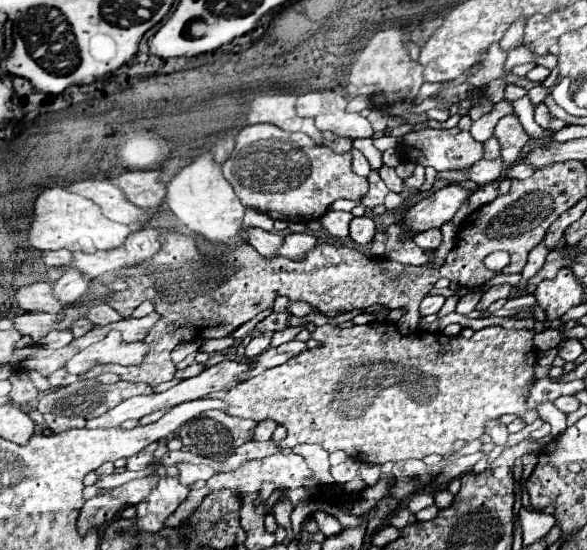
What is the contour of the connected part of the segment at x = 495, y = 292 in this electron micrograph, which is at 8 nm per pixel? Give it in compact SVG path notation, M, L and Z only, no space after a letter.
M503 284L493 286L482 295L480 302L477 304L477 310L487 310L487 308L498 299L507 299L511 292L511 285Z

